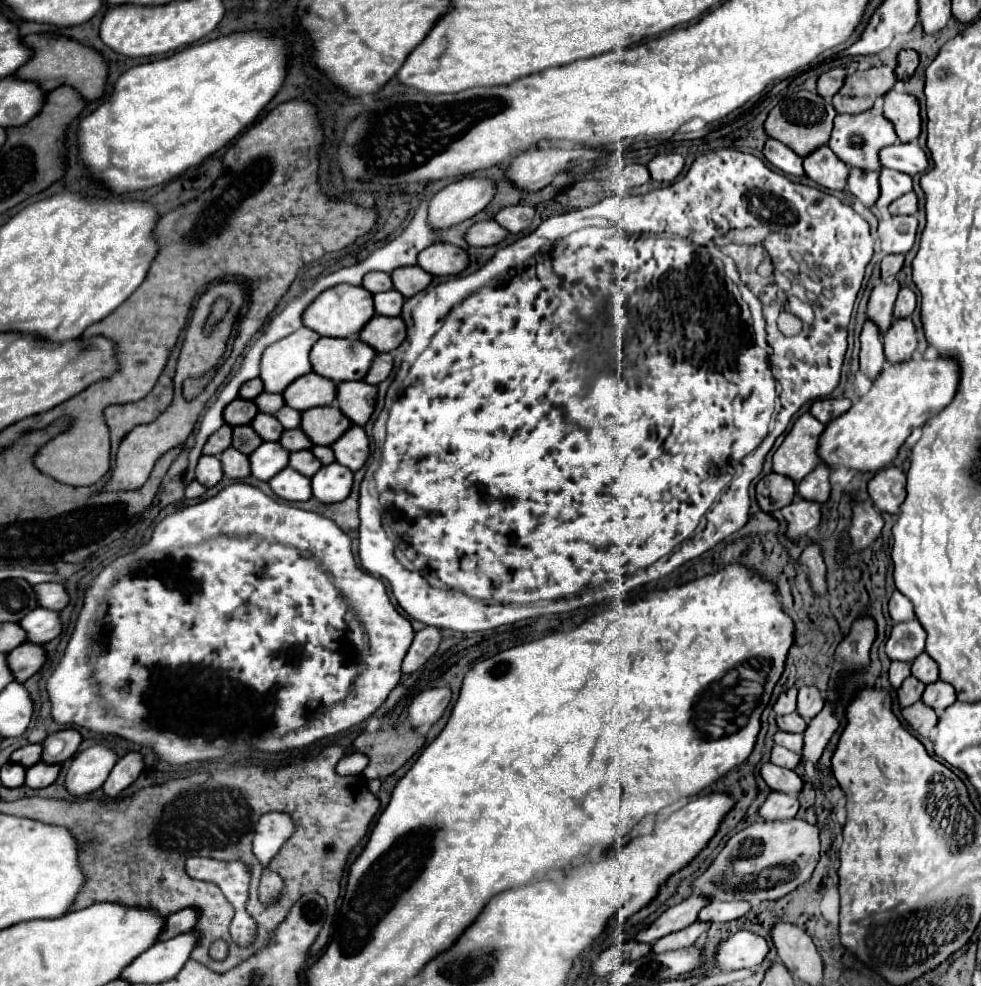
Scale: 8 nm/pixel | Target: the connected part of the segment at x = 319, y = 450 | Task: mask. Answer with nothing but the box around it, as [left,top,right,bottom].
[311,446,335,464]

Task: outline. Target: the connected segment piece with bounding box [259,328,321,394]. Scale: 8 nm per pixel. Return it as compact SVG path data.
M301 328L269 346L261 358L261 380L267 392L283 392L293 380L313 372L309 354L321 336L311 328Z

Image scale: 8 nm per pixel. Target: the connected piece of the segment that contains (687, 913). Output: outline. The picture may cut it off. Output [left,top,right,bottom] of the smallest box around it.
[637,894,711,942]

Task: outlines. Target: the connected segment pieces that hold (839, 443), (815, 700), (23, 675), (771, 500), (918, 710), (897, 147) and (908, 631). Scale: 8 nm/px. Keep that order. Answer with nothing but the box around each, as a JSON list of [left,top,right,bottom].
[[819,356,961,472],[797,686,825,722],[9,642,45,682],[757,472,795,514],[903,700,937,736],[881,142,929,176],[885,620,925,662]]

